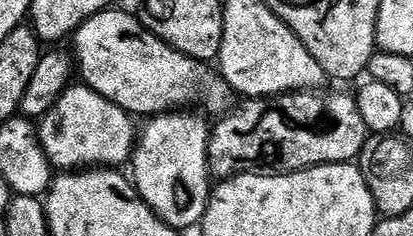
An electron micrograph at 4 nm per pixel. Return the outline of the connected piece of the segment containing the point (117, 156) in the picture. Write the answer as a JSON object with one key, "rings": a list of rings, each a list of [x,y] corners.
{"rings":[[[77,82],[67,87],[56,104],[46,112],[39,124],[42,144],[49,140],[49,132],[61,132],[53,136],[53,155],[49,158],[61,170],[77,170],[82,166],[128,165],[135,151],[134,117],[103,98],[84,83]]]}

